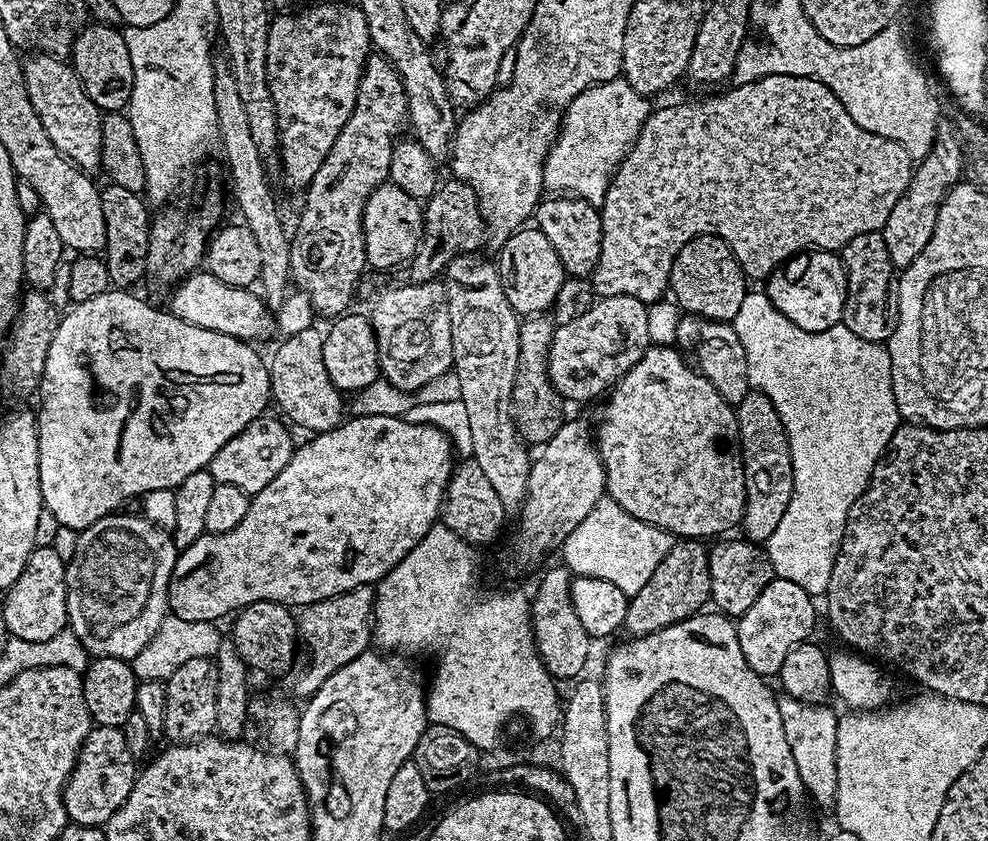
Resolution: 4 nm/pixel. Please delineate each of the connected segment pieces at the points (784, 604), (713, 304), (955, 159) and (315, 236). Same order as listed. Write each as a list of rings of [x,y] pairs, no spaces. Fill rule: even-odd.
[[[774,578],[746,614],[736,621],[736,637],[742,650],[742,658],[759,676],[775,677],[782,670],[782,662],[786,662],[786,654],[794,650],[794,646],[805,643],[808,636],[816,628],[817,601],[801,586],[789,580]]]
[[[695,236],[678,254],[672,263],[668,287],[673,296],[685,309],[701,320],[735,321],[742,307],[746,291],[746,277],[740,263],[734,258],[730,246],[717,236]]]
[[[941,131],[930,154],[915,165],[910,186],[904,191],[902,198],[898,198],[894,210],[890,210],[890,218],[886,218],[882,231],[893,269],[908,268],[910,262],[914,262],[914,258],[922,254],[926,242],[930,242],[934,234],[938,210],[945,194],[961,179],[964,155],[960,149],[959,139],[951,131],[949,132]]]
[[[369,55],[364,65],[364,77],[360,79],[360,93],[356,105],[346,126],[342,126],[342,134],[338,134],[338,142],[326,154],[326,162],[318,168],[318,174],[308,183],[304,196],[304,209],[300,212],[300,225],[291,237],[290,250],[291,279],[299,291],[304,292],[313,303],[315,311],[322,317],[335,318],[345,315],[352,304],[352,295],[356,292],[356,283],[360,275],[366,271],[368,259],[364,249],[364,207],[370,194],[379,184],[389,179],[388,171],[392,161],[392,150],[399,134],[409,123],[408,95],[404,92],[404,83],[395,64],[386,56]]]

